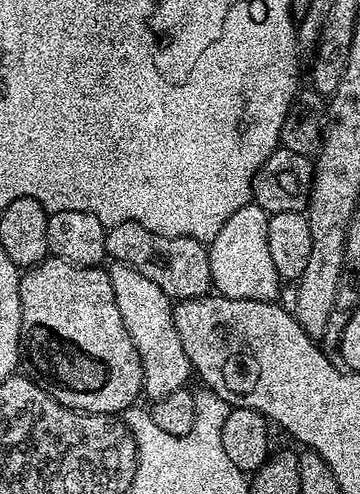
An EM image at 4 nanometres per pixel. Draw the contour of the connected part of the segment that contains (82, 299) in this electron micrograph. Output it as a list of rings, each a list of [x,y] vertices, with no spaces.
[[[47,257],[37,266],[27,267],[20,275],[21,292],[21,338],[22,362],[26,369],[27,377],[38,383],[46,393],[58,404],[68,406],[72,410],[81,410],[84,414],[111,414],[123,415],[129,406],[137,405],[144,388],[142,364],[138,352],[134,348],[134,340],[130,340],[130,332],[126,332],[126,324],[122,324],[122,312],[118,312],[118,304],[114,304],[114,288],[110,288],[110,276],[107,269],[100,266],[71,266],[61,258]]]

